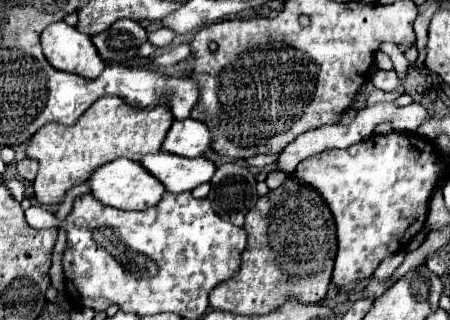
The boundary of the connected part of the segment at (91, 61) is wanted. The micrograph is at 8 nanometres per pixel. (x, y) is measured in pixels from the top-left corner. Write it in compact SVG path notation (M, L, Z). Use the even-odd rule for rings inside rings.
M54 22L42 30L42 50L46 60L62 72L96 78L104 70L104 60L88 36L66 22Z

